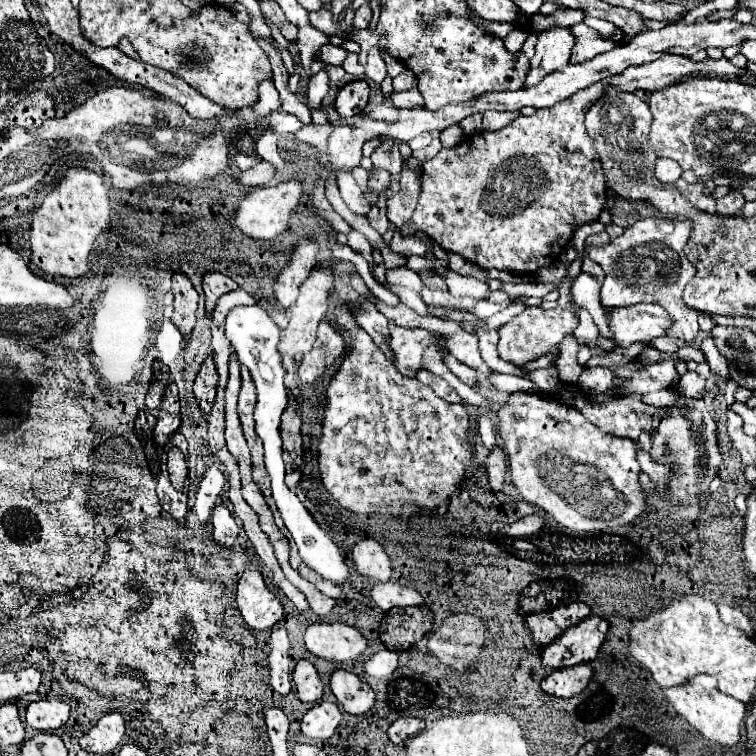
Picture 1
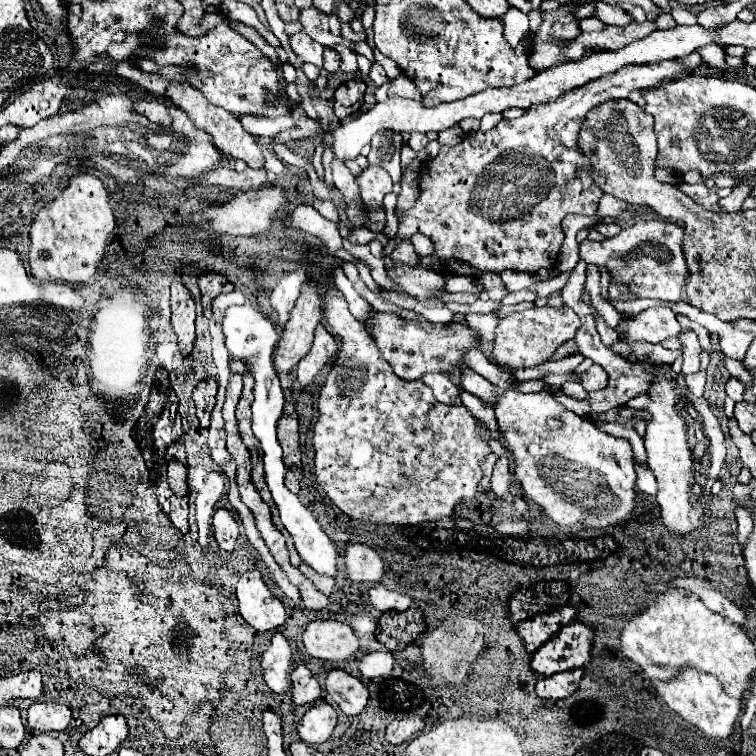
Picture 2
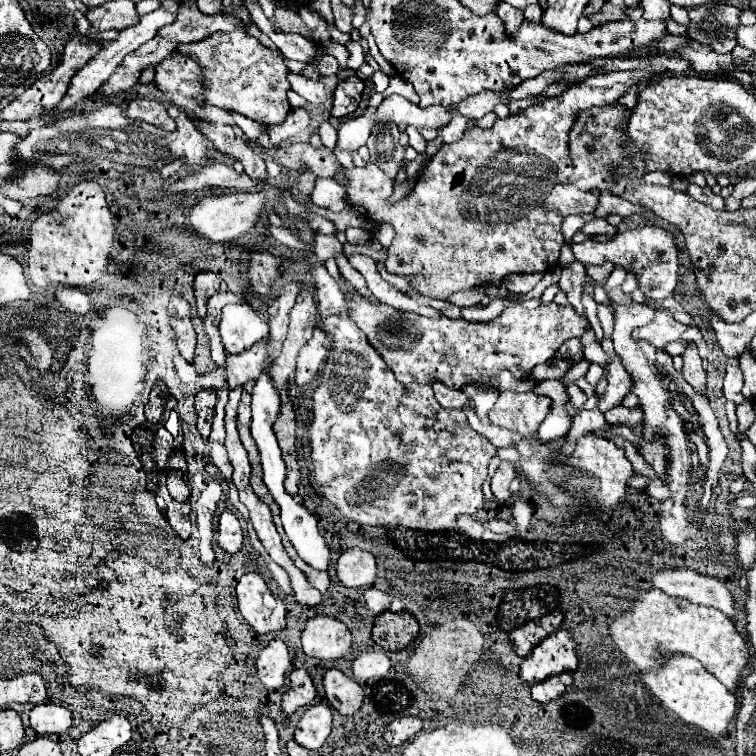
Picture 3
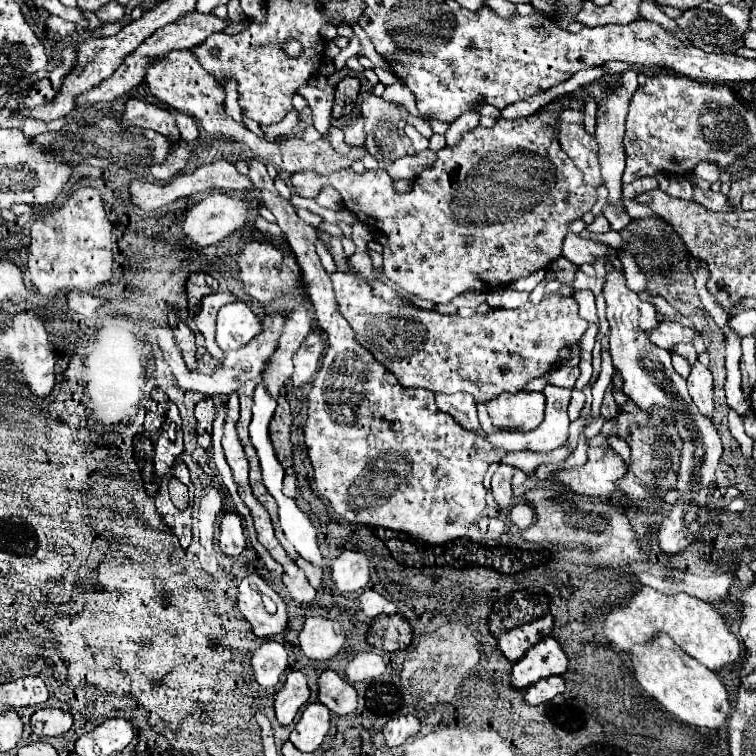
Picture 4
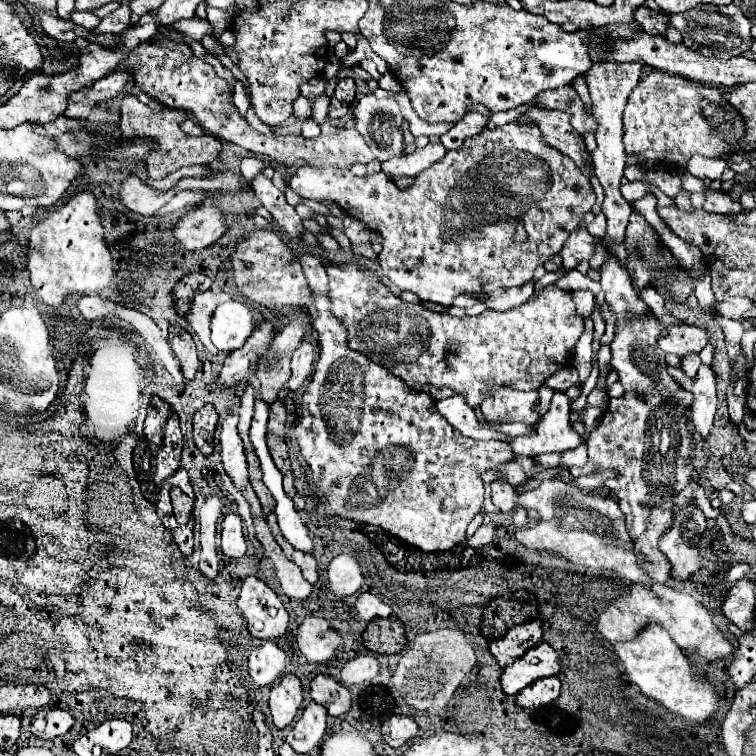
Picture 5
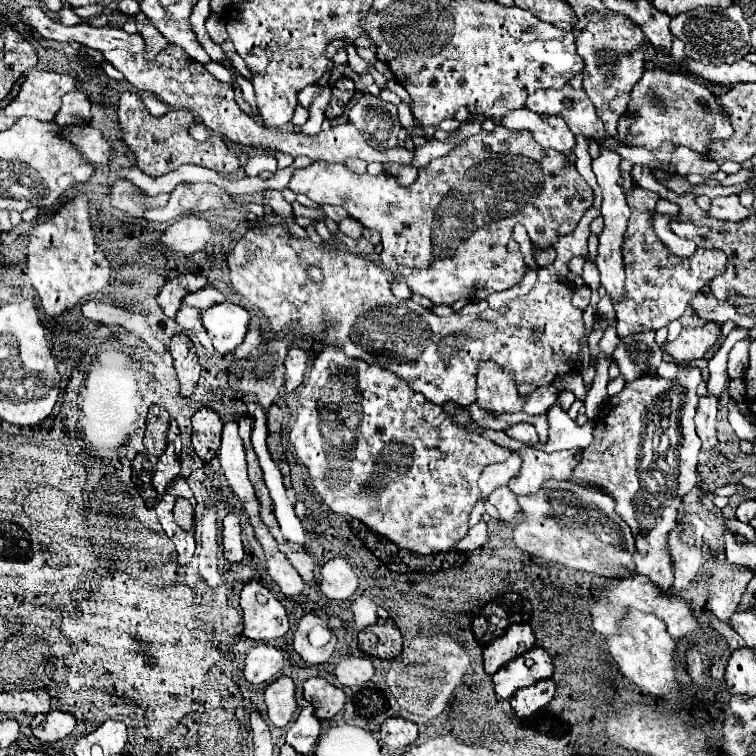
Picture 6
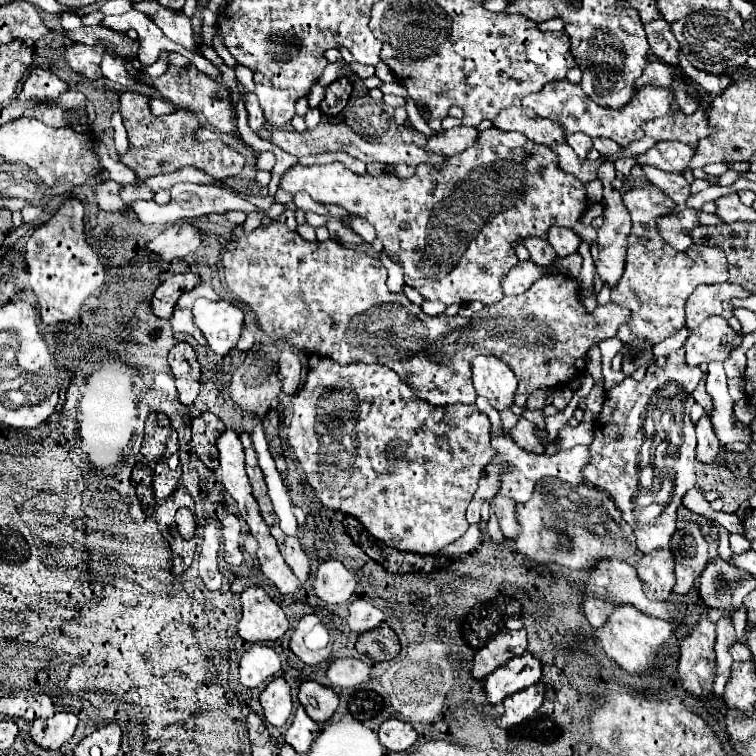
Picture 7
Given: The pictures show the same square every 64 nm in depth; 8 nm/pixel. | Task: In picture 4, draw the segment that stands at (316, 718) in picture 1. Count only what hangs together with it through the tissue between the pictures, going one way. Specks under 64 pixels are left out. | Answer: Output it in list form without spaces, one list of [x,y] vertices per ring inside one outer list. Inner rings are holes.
[[[314,702],[304,708],[298,724],[290,732],[290,742],[300,748],[300,752],[314,752],[322,744],[328,730],[330,710],[324,704]]]

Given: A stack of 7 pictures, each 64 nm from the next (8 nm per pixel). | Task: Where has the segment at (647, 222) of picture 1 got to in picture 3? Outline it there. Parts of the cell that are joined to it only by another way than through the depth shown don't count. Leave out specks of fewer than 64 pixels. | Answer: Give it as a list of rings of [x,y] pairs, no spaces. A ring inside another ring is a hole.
[[[640,226],[634,230],[626,230],[626,232],[618,232],[612,240],[600,244],[594,240],[584,240],[580,244],[570,242],[570,250],[574,254],[574,258],[582,264],[604,264],[604,262],[612,262],[612,264],[620,264],[626,270],[634,270],[640,276],[640,290],[648,296],[648,298],[668,298],[674,294],[676,288],[676,280],[678,280],[678,250],[674,244],[674,236],[672,232],[658,228],[658,226]],[[692,344],[682,358],[684,358],[684,370],[682,370],[682,374],[684,374],[686,382],[692,384],[692,388],[694,388],[696,394],[706,396],[706,372],[702,368],[702,360],[698,356],[696,346]]]

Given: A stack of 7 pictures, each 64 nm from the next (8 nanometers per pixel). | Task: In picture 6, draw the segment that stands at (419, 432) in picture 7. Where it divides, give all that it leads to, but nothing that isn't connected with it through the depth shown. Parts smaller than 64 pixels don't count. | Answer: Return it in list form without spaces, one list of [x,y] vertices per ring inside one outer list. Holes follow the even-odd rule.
[[[332,344],[322,348],[298,392],[298,414],[288,438],[332,512],[356,518],[398,548],[418,554],[448,552],[466,536],[468,514],[480,494],[480,472],[510,456],[506,448],[458,426],[442,406],[416,394],[388,368],[350,360]]]

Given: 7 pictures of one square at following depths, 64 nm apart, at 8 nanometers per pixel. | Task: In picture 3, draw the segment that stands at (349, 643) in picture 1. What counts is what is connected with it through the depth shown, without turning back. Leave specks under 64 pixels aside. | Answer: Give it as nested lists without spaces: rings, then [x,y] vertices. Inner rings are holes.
[[[314,616],[302,630],[302,648],[306,656],[320,660],[342,658],[352,646],[350,630],[334,618]]]

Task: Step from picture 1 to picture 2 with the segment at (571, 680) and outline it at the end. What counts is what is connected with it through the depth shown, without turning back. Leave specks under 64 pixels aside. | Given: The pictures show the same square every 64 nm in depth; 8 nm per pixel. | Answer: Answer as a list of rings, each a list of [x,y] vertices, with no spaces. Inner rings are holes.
[[[566,670],[554,676],[544,676],[536,682],[536,694],[544,700],[560,700],[576,692],[584,670]]]

